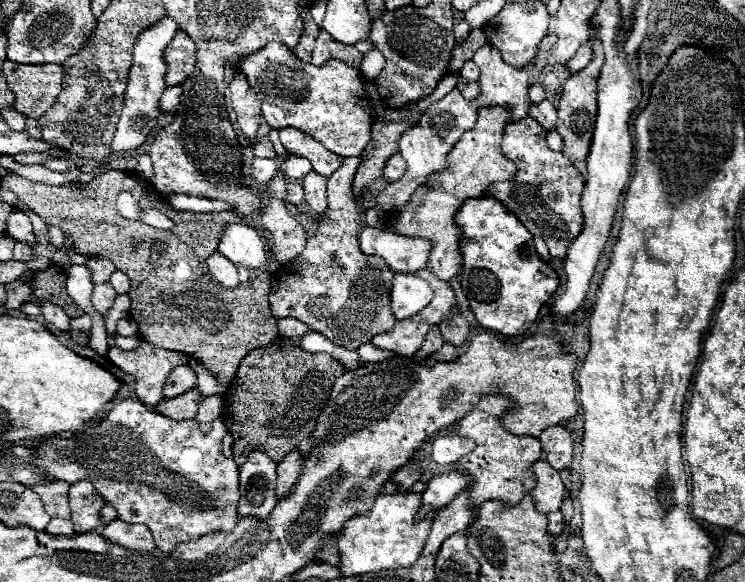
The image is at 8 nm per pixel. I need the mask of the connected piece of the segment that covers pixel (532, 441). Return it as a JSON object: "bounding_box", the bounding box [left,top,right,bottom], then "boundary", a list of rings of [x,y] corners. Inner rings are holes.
{"bounding_box":[456,393,542,507],"boundary":[[[502,393],[498,395],[484,395],[480,403],[458,421],[458,435],[470,437],[476,441],[476,449],[462,457],[456,463],[456,469],[472,477],[472,489],[470,489],[470,503],[476,507],[484,501],[498,499],[506,505],[516,505],[536,483],[536,477],[532,473],[532,465],[542,457],[542,443],[536,437],[518,437],[508,433],[500,417],[514,407],[514,401]]]}

